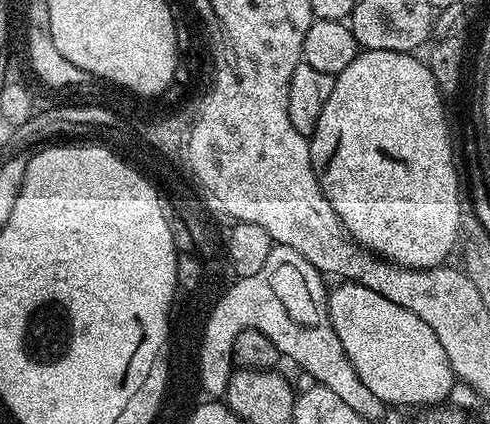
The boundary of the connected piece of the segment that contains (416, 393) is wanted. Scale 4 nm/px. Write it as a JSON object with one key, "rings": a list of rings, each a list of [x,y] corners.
{"rings":[[[343,283],[340,286],[328,296],[327,310],[333,331],[337,331],[337,339],[341,339],[341,347],[349,355],[361,383],[391,407],[435,407],[446,402],[457,378],[433,327],[417,319],[413,311],[389,303],[389,299],[364,285]]]}

